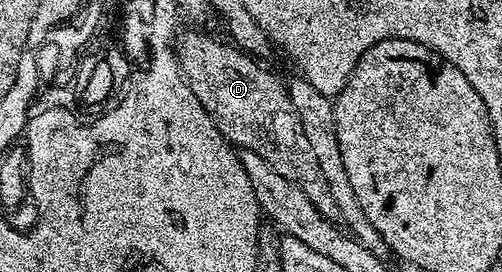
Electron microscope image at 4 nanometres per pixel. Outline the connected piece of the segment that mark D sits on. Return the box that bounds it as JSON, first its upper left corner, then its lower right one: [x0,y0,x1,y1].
[174,32,340,222]

